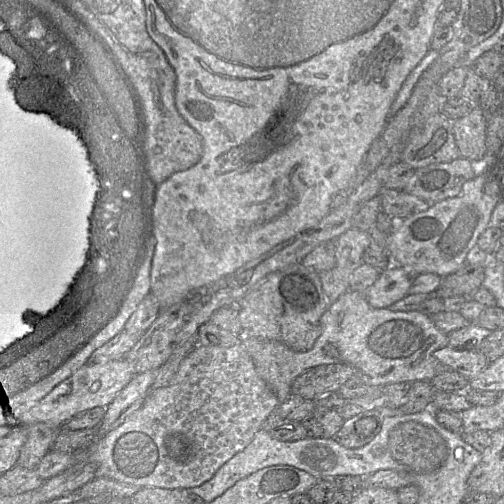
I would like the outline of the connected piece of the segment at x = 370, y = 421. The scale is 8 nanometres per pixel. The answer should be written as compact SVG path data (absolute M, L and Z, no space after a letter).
M377 409L365 410L344 420L332 439L346 448L362 447L379 433L384 418Z

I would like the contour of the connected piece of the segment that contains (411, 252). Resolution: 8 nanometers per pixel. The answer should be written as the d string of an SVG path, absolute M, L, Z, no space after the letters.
M485 164L479 167L478 174L463 185L457 196L398 221L388 234L387 251L393 263L403 267L412 278L422 273L434 273L440 277L454 273L466 262L469 250L490 226L491 215L499 199L497 186L484 173L484 167Z

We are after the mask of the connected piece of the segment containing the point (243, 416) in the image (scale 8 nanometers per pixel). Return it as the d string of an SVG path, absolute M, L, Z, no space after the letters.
M242 345L232 347L196 346L180 363L179 369L169 385L150 391L142 406L132 413L121 425L110 431L85 452L87 461L95 466L95 477L103 476L119 482L146 487L166 489L193 488L213 477L217 470L238 452L242 451L262 428L263 423L279 405L279 400L262 378L257 374L253 360Z

